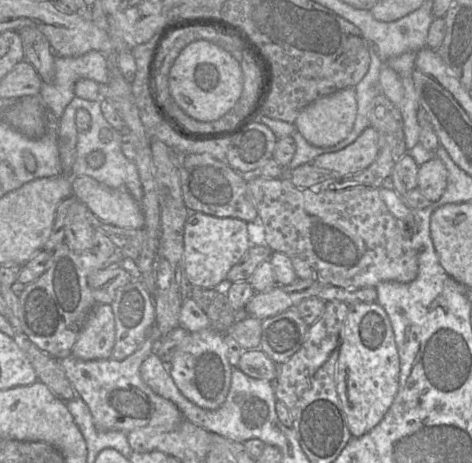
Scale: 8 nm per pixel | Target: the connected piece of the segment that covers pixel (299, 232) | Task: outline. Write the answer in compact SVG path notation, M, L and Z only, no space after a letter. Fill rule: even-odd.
M264 177L249 179L247 181L247 187L258 213L257 224L252 226L252 230L255 231L255 234L257 234L259 239L273 252L283 253L290 258L297 278L327 283L345 289L360 289L365 287L376 287L379 283L385 281L409 283L417 277L419 270L418 251L412 247L411 230L408 229L401 220L397 221L389 212L387 206L379 195L378 187L357 185L355 187L335 190L297 188L286 179Z

